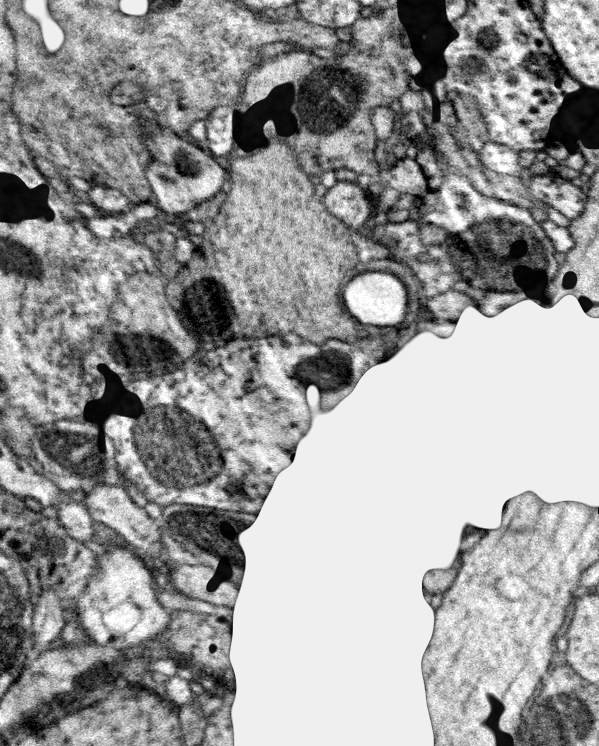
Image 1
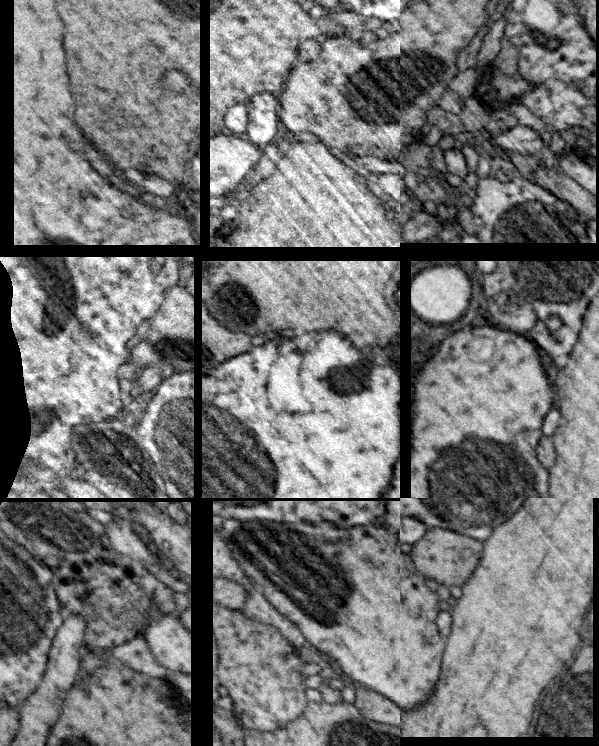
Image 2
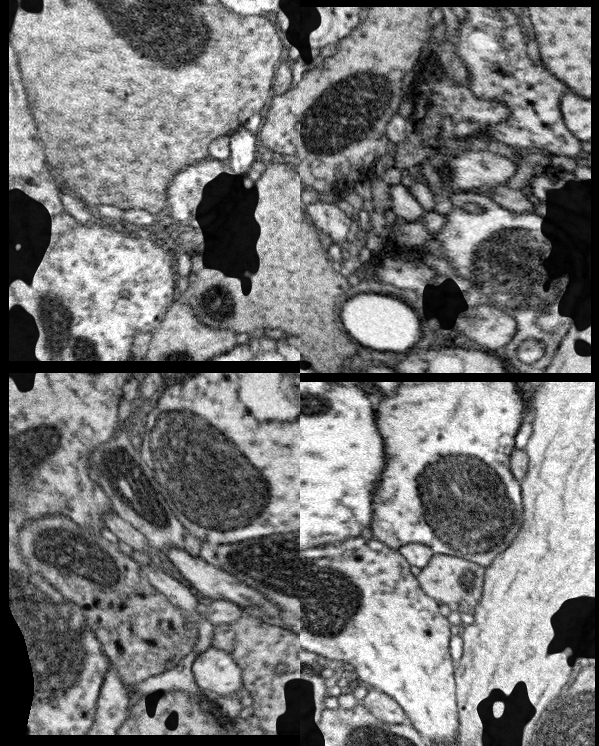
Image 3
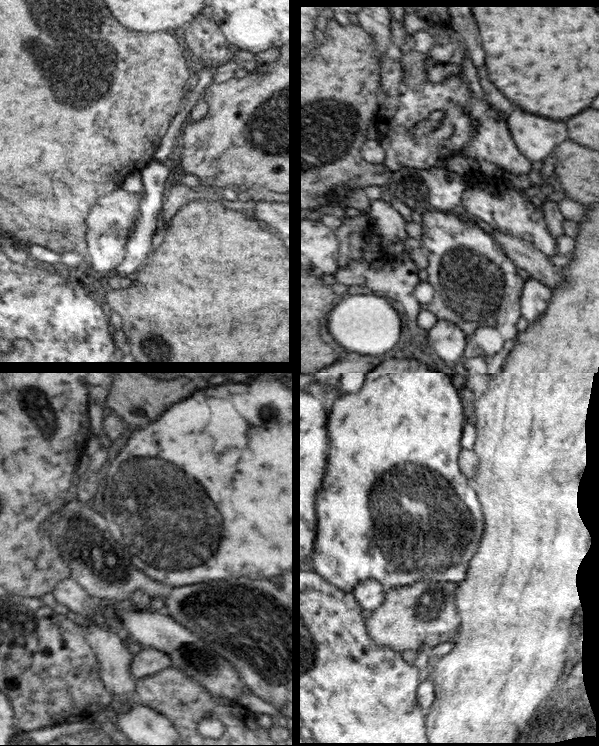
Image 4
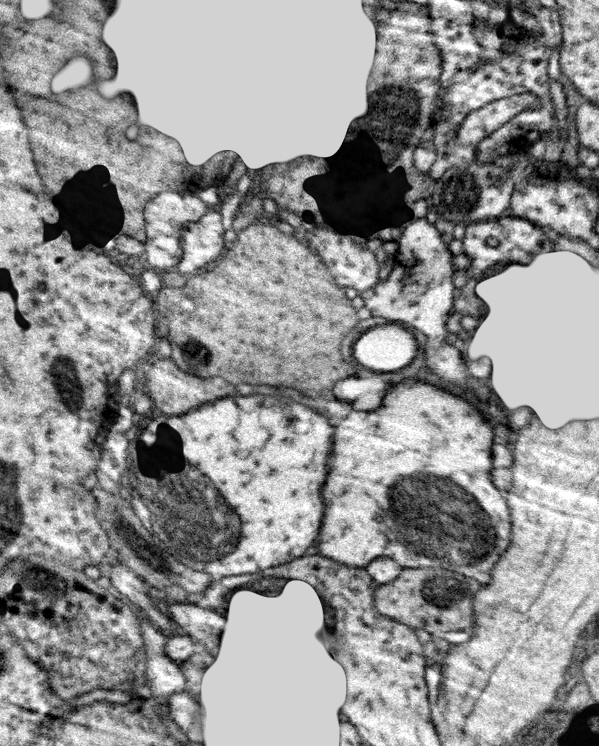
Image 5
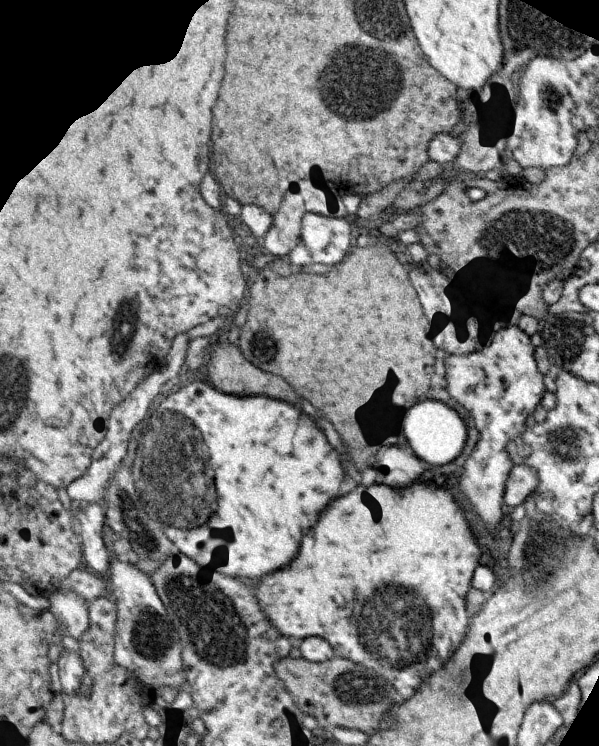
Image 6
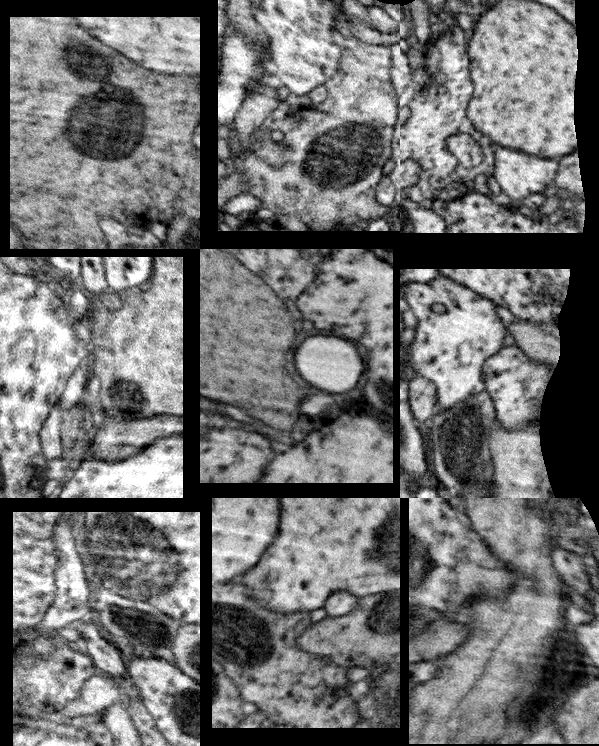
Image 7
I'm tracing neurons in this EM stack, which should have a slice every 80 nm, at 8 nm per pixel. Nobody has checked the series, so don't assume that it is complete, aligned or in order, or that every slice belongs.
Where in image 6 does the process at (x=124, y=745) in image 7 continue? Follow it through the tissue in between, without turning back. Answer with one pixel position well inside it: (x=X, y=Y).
(x=72, y=610)

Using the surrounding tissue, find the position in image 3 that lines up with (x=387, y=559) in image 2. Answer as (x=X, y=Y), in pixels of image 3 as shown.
(x=385, y=569)

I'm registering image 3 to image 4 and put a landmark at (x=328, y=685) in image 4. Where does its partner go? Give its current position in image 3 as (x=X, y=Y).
(x=377, y=626)

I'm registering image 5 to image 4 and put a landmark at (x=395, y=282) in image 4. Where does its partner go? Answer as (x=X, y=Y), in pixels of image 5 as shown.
(x=420, y=308)

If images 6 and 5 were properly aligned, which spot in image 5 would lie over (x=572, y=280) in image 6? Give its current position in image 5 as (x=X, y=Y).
(x=436, y=134)

